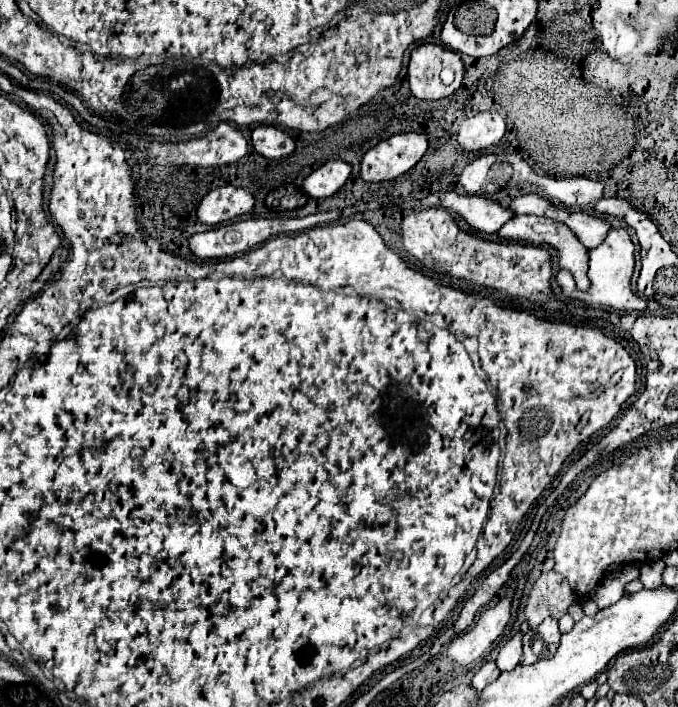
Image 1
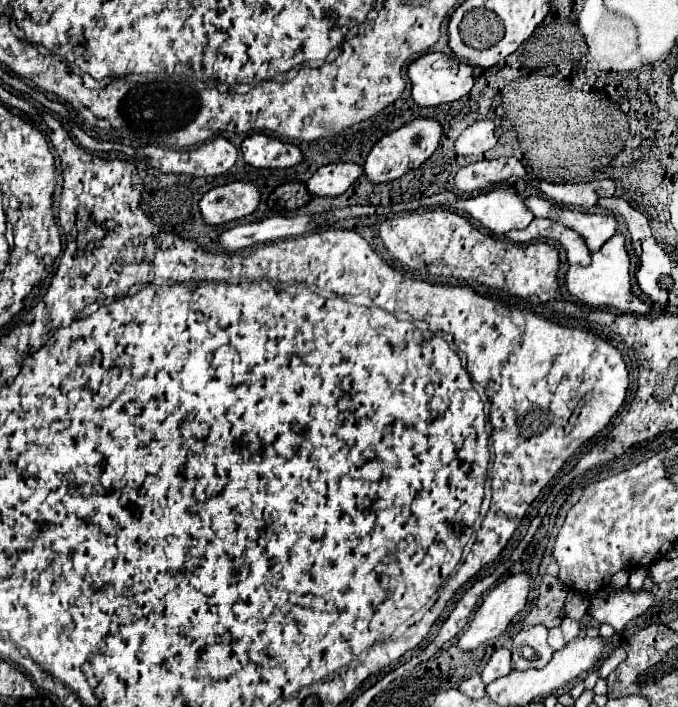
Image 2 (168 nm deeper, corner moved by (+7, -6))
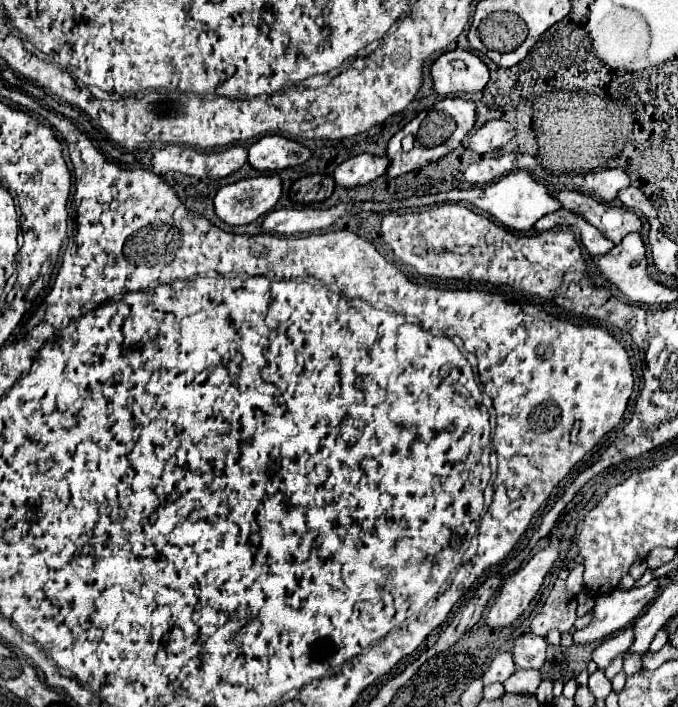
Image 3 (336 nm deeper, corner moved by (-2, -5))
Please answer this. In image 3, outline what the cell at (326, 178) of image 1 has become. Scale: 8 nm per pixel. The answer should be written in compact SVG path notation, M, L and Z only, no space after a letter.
M361 153L357 157L351 157L347 161L343 161L333 177L335 177L335 183L341 185L341 187L355 187L355 185L365 185L369 181L375 181L379 179L381 175L387 173L387 157L375 157L375 155L367 155L367 153Z

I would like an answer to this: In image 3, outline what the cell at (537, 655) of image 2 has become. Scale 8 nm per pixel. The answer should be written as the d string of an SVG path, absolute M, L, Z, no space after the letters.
M535 633L517 637L511 651L517 669L541 669L541 665L545 663L545 649L547 641Z

